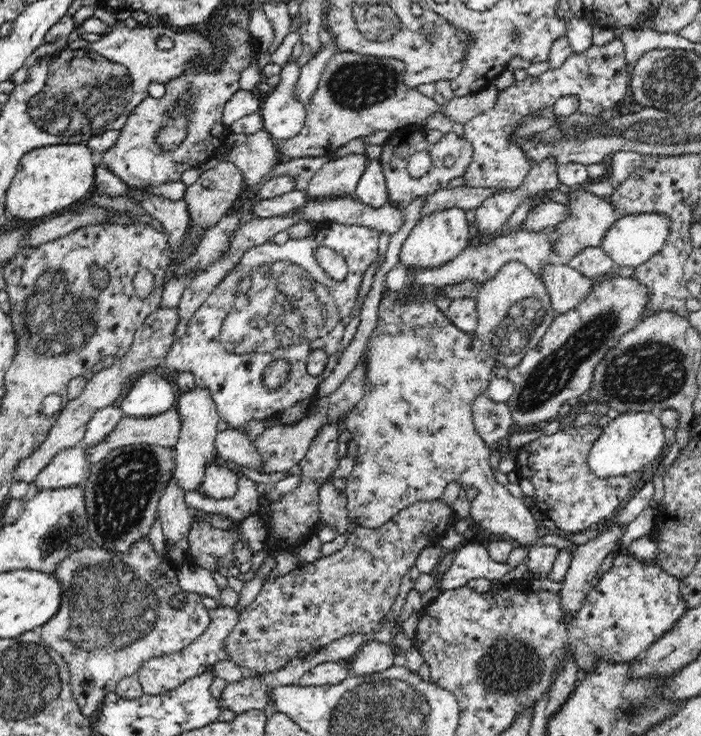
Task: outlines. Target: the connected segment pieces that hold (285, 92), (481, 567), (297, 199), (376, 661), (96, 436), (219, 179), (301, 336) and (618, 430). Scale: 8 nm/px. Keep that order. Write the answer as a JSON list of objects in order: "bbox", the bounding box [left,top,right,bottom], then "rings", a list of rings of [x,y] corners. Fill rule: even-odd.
[{"bbox":[261,60,305,145],"rings":[[[288,60],[281,69],[280,83],[261,104],[263,129],[270,133],[276,145],[296,136],[305,123],[304,102],[296,100],[294,95],[300,69],[297,60]]]},{"bbox":[435,542,511,589],"rings":[[[465,542],[455,549],[454,563],[440,578],[435,579],[435,588],[455,589],[472,578],[500,580],[511,570],[508,564],[495,562],[483,545]]]},{"bbox":[247,191,307,218],"rings":[[[292,191],[269,199],[260,199],[247,208],[259,218],[271,218],[288,214],[290,211],[299,211],[304,206],[307,195],[304,191]]]},{"bbox":[348,641,397,675],"rings":[[[369,641],[359,648],[353,658],[348,660],[350,672],[353,675],[382,672],[393,665],[397,652],[390,643]]]},{"bbox":[83,406,124,447],"rings":[[[107,406],[97,410],[86,426],[86,434],[83,444],[87,447],[96,446],[104,438],[108,438],[108,434],[112,434],[112,430],[116,430],[116,426],[123,421],[124,414],[120,407]]]},{"bbox":[162,161,244,288],"rings":[[[222,161],[212,169],[201,173],[196,182],[187,186],[183,199],[186,201],[186,205],[188,205],[188,211],[190,211],[191,228],[188,234],[186,234],[182,246],[180,246],[178,258],[174,258],[174,260],[171,261],[164,273],[162,288],[164,288],[170,278],[173,277],[173,268],[195,247],[197,240],[206,230],[210,230],[210,226],[218,224],[218,222],[224,218],[227,210],[230,210],[230,208],[234,206],[234,202],[238,200],[243,186],[244,177],[242,176],[241,170],[233,162]]]},{"bbox":[164,221,380,429],"rings":[[[326,221],[316,225],[315,231],[304,238],[288,239],[283,245],[268,240],[249,248],[194,313],[186,334],[171,344],[164,365],[178,373],[192,372],[196,386],[209,392],[220,419],[228,423],[231,429],[242,428],[251,420],[263,421],[278,416],[300,400],[313,400],[319,384],[332,372],[344,350],[341,345],[344,328],[350,322],[362,276],[378,256],[379,235],[380,232],[375,229]],[[318,247],[328,247],[345,258],[347,273],[342,280],[330,278],[320,267],[313,253]],[[314,350],[325,350],[328,355],[326,370],[320,376],[306,372],[308,354]],[[280,359],[290,363],[288,380],[275,391],[268,390],[263,385],[264,367]]]},{"bbox":[588,412,667,478],"rings":[[[656,412],[620,413],[602,430],[599,440],[592,446],[588,454],[588,467],[598,478],[614,478],[614,476],[630,476],[644,468],[650,468],[651,462],[667,451],[664,438],[665,425],[660,423]]]}]

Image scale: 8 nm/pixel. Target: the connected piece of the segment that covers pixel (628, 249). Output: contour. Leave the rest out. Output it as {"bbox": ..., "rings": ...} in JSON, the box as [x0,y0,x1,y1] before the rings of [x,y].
{"bbox":[600,212,670,268],"rings":[[[659,212],[630,214],[620,217],[614,222],[614,226],[602,237],[600,247],[603,253],[617,267],[630,266],[630,268],[634,268],[644,264],[644,262],[662,248],[669,230],[670,219]]]}

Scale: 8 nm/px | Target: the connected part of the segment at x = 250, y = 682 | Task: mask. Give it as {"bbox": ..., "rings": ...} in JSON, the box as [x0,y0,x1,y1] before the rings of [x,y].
{"bbox":[220,677,274,715],"rings":[[[260,677],[243,678],[224,687],[220,703],[236,715],[254,709],[263,711],[265,706],[274,705],[269,690]]]}

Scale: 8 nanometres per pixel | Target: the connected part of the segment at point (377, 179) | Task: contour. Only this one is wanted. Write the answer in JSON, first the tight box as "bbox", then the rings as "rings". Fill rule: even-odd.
{"bbox":[353,158,391,208],"rings":[[[368,158],[366,170],[358,181],[353,197],[374,208],[391,204],[383,168],[378,160]]]}

